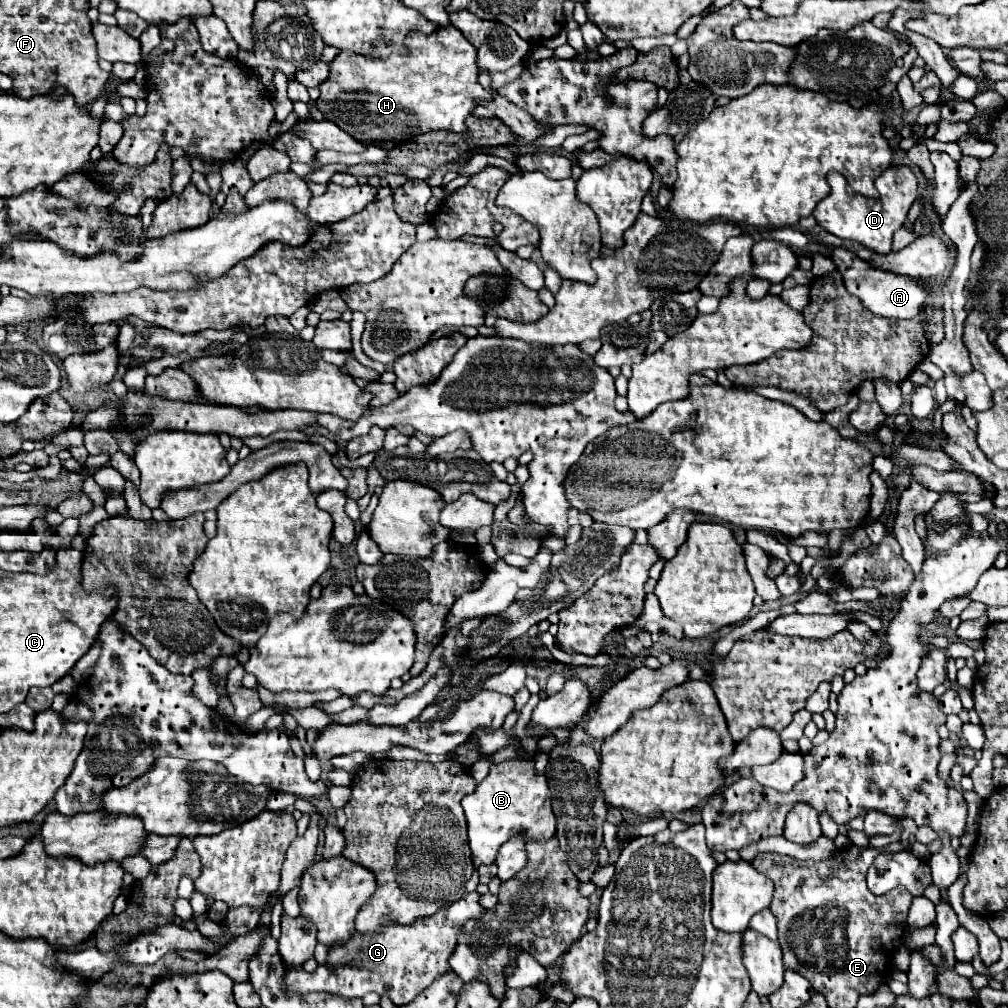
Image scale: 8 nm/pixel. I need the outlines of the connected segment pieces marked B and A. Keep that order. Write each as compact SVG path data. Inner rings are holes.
M506 760L492 766L490 774L476 786L476 792L462 798L462 808L468 820L468 838L474 866L494 864L498 848L516 834L522 834L526 842L548 840L556 834L548 778L534 772L532 760Z
M846 248L832 250L832 260L836 262L838 272L844 278L846 290L850 290L850 294L856 294L862 300L864 308L868 308L870 312L874 312L878 316L888 316L888 318L916 318L920 314L920 310L926 306L928 292L922 286L922 282L916 280L916 278L878 270L878 268L870 266L868 262L860 260L854 252L850 252Z

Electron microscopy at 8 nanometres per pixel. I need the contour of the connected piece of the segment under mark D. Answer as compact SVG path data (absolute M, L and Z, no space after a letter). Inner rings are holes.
M892 166L884 170L876 182L876 188L880 190L878 200L870 200L860 194L850 194L848 182L840 172L830 172L828 182L830 182L832 192L822 202L818 202L814 210L816 222L826 232L838 238L854 240L876 254L888 254L892 250L892 234L898 228L902 228L910 206L918 198L918 180L912 174L912 170L908 166Z

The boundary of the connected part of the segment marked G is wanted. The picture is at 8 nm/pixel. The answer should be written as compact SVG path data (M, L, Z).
M468 892L448 908L442 908L436 914L420 918L408 926L398 926L394 922L366 934L354 930L350 942L346 942L346 946L338 944L330 948L324 964L320 964L312 974L304 968L292 970L292 974L288 974L288 990L330 992L342 994L344 998L362 998L368 992L376 992L380 996L386 994L396 1006L410 1004L426 986L450 970L448 958L454 952L454 942L458 938L458 920L478 918L482 914L478 898L478 892Z

